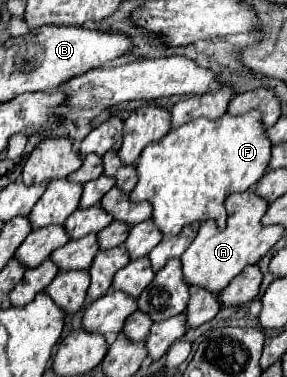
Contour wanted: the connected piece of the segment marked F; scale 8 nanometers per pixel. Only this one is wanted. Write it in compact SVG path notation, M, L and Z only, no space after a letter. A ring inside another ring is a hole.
M248 111L246 115L232 117L232 115L222 115L216 121L208 119L194 119L168 135L164 135L158 143L148 145L138 163L136 163L136 173L138 173L138 183L130 193L130 199L140 203L140 201L150 201L152 203L152 221L154 225L164 233L164 235L178 235L186 225L192 223L204 223L208 219L216 221L218 229L222 231L222 203L230 193L240 193L252 187L268 167L270 159L270 141L266 139L266 129L260 123L258 111Z

